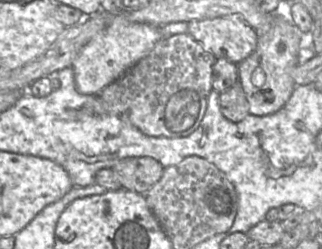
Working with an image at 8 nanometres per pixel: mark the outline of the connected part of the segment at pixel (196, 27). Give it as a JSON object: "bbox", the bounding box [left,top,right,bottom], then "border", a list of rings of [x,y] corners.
{"bbox":[187,16,259,64],"border":[[[233,16],[193,20],[188,23],[187,33],[216,59],[225,58],[235,64],[256,50],[259,37],[246,21]]]}

